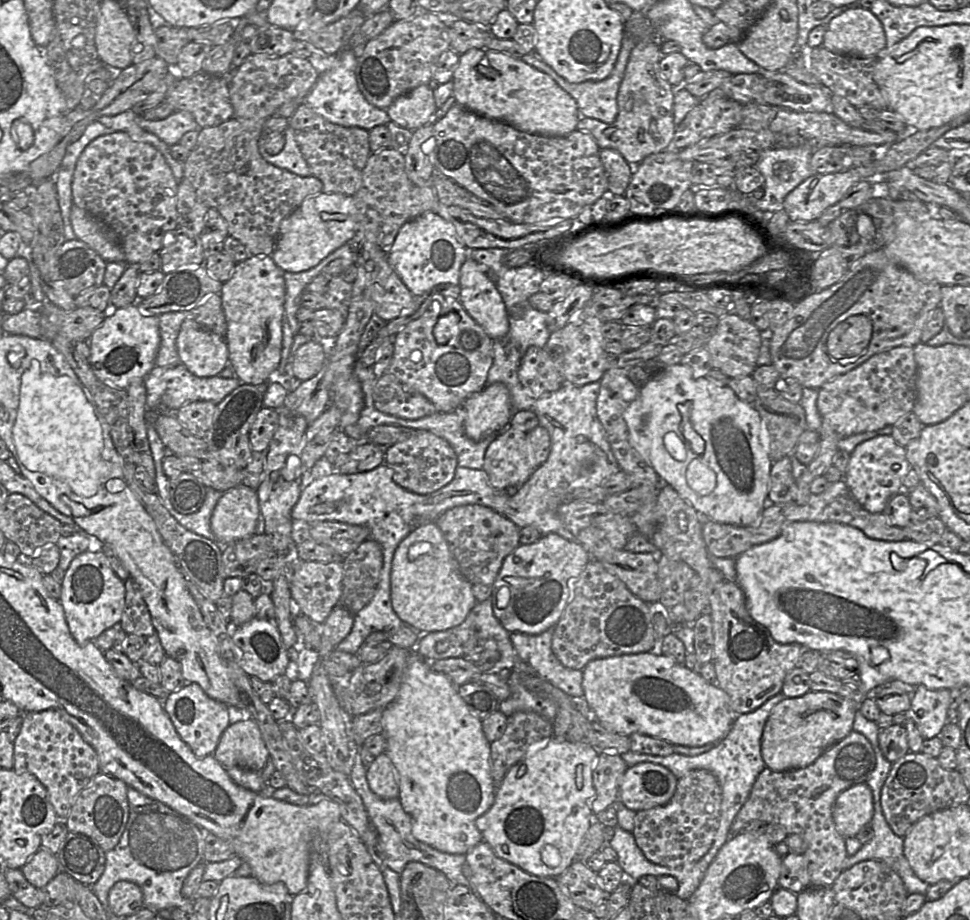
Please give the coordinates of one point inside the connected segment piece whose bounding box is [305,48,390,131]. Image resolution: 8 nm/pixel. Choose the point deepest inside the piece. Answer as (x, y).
(336, 96)

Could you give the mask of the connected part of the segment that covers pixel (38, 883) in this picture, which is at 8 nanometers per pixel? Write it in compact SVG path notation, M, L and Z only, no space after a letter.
M40 848L20 870L32 886L41 889L59 872L59 863L55 854Z

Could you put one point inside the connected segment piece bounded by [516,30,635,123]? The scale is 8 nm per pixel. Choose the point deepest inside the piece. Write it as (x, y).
(595, 99)

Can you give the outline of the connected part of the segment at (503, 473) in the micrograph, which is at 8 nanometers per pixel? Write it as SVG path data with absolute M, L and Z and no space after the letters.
M507 426L488 446L482 469L487 473L490 485L503 491L509 486L522 486L536 468L528 433Z

